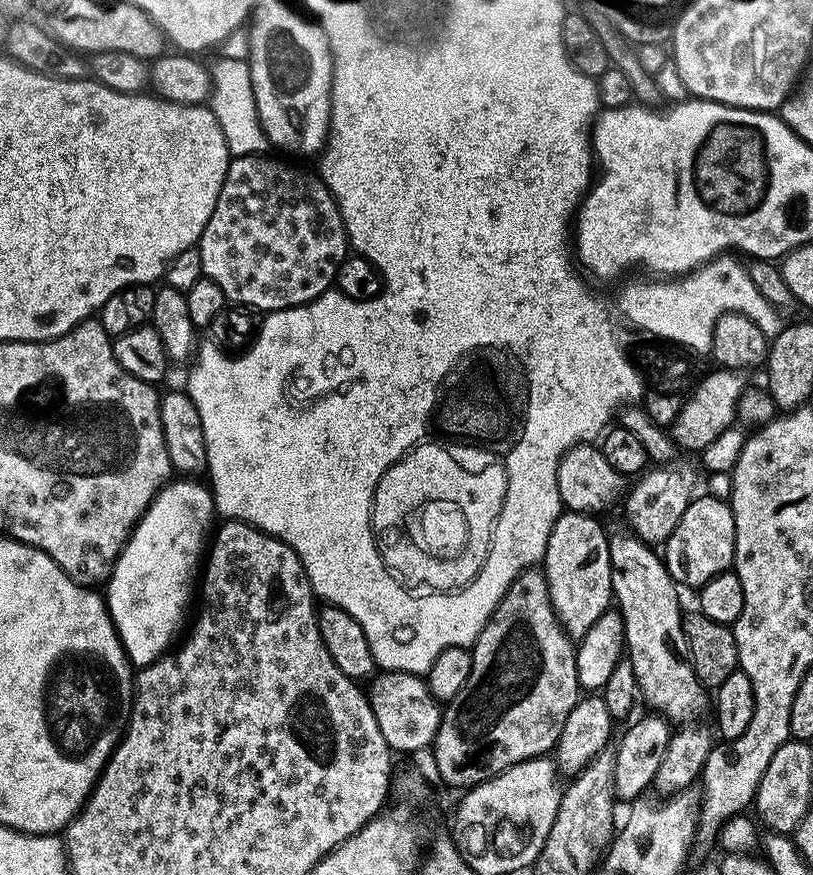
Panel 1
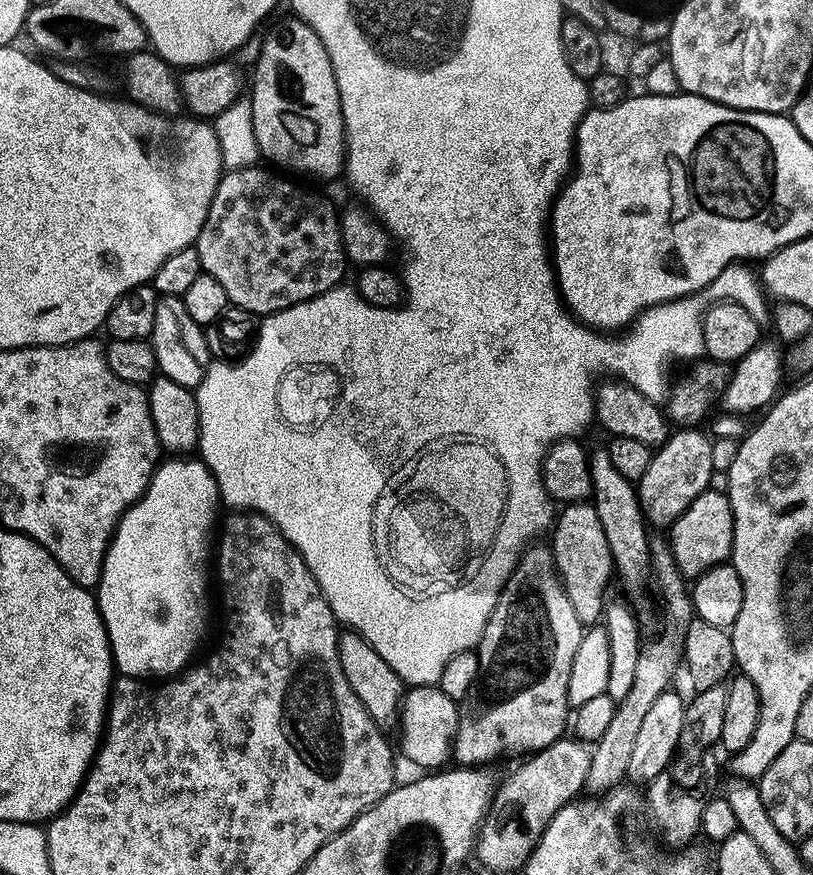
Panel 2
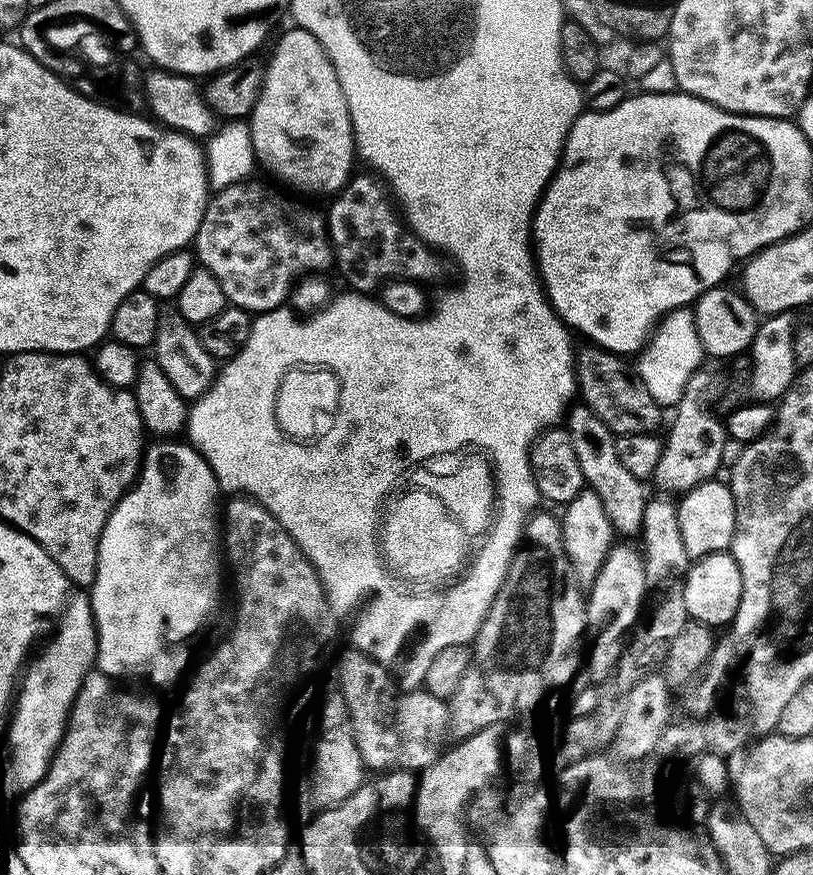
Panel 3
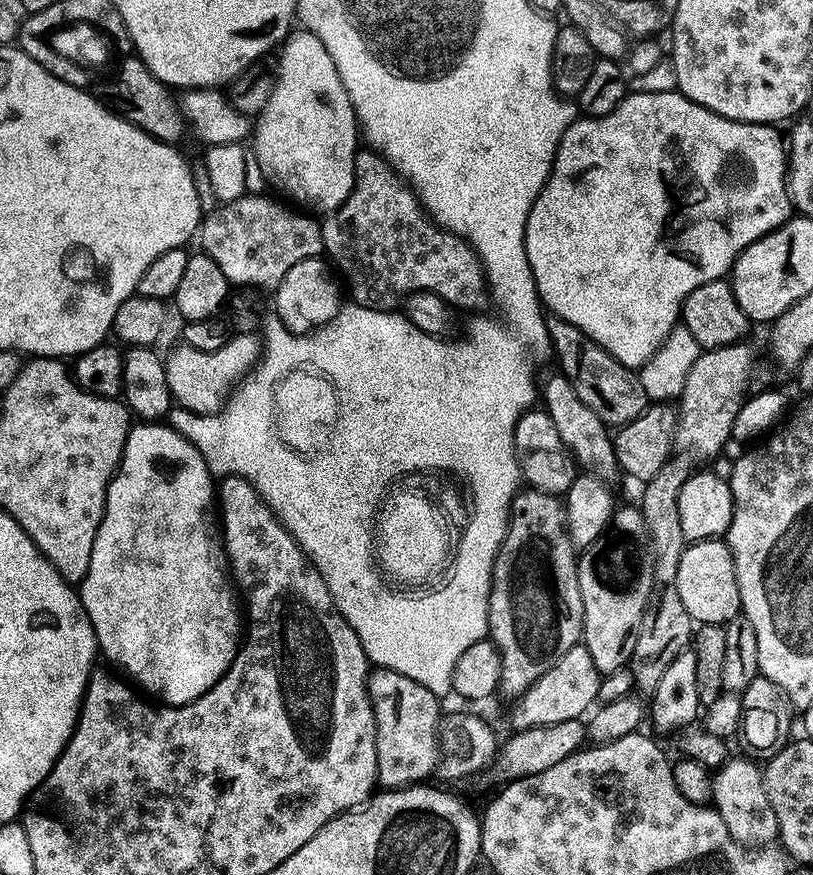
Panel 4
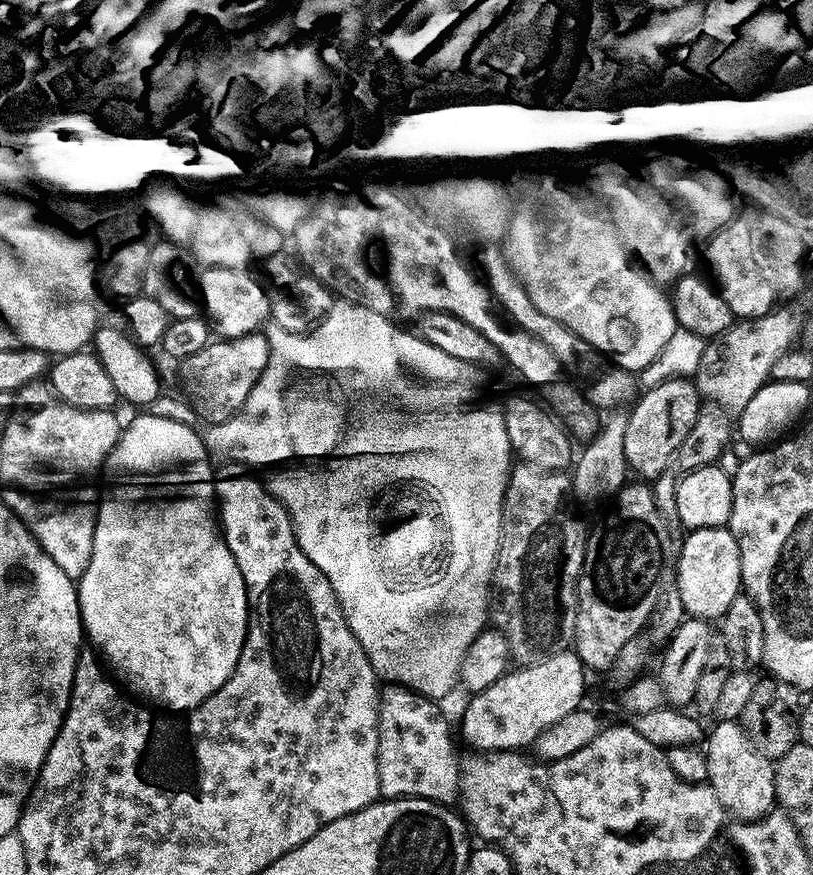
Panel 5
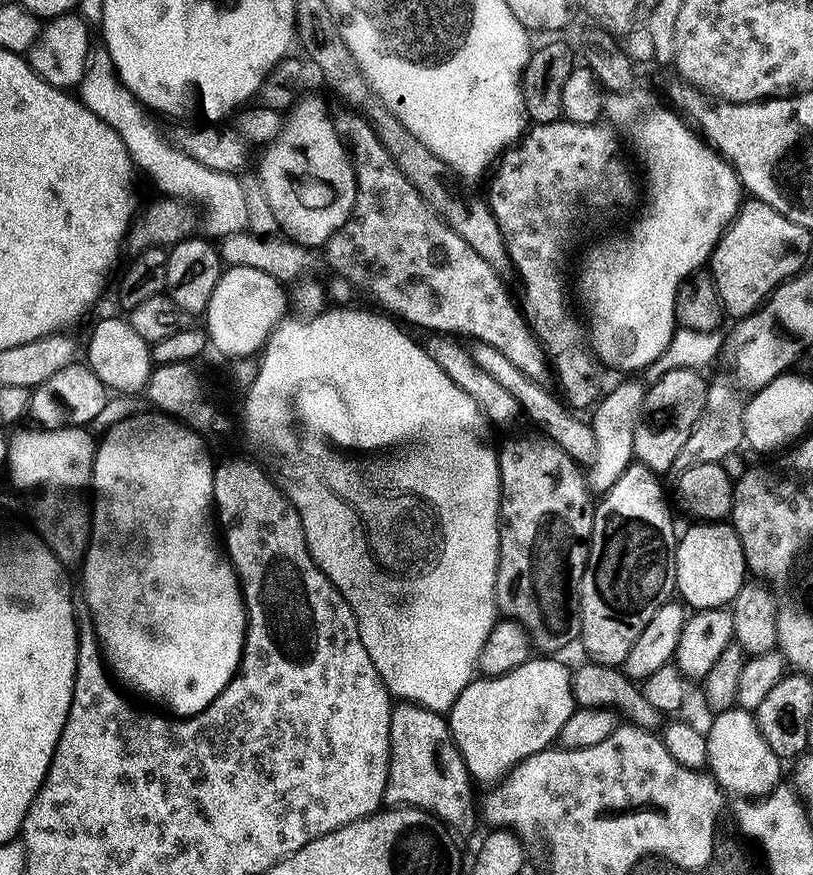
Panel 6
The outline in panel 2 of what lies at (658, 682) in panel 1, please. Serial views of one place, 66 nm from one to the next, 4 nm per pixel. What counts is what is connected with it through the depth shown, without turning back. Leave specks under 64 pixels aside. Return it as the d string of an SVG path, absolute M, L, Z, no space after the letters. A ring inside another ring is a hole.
M600 450L600 452L592 452L590 456L590 465L591 465L591 474L592 474L592 493L591 499L594 501L596 506L596 513L598 514L598 522L602 522L602 530L606 530L606 542L610 546L610 554L612 555L612 563L614 565L615 571L618 573L619 579L620 576L624 579L624 588L628 592L640 592L644 588L644 580L646 584L646 577L650 572L650 565L652 563L652 551L648 549L648 542L650 539L650 533L644 529L646 527L646 519L644 517L644 512L640 508L639 494L637 492L637 485L631 480L622 478L622 474L618 474L618 470L614 470L614 466L610 462L610 454L606 450Z

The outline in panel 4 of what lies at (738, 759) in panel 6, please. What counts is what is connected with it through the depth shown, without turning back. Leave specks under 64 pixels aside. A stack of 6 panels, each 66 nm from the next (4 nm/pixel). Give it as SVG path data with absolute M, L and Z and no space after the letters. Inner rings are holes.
M729 758L720 765L712 782L712 799L722 822L726 822L726 830L739 844L751 846L759 840L768 840L777 835L774 810L770 806L770 798L764 785L764 774L761 765L751 764L748 760Z

